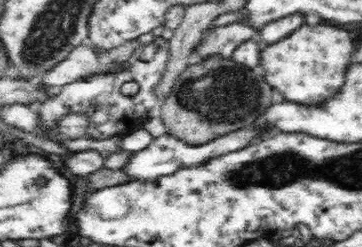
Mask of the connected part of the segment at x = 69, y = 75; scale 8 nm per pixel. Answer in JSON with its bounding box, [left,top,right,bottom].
[38,43,133,95]

